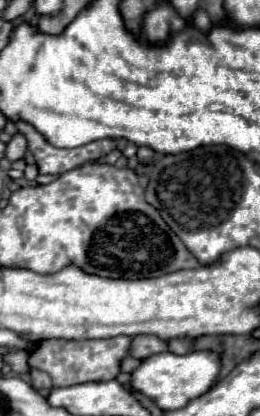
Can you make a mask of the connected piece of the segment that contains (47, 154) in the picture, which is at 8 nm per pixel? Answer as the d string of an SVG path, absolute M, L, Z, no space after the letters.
M16 122L16 128L28 140L28 150L36 160L38 174L60 176L76 166L94 162L96 158L102 158L116 148L114 138L104 138L102 142L90 142L86 146L66 150L66 148L50 146L50 142L46 142L46 138L42 138L42 134L38 134L38 130L34 130L34 126L30 126L28 122Z

